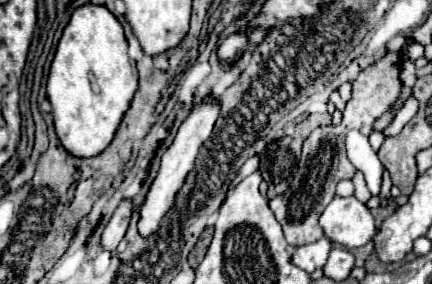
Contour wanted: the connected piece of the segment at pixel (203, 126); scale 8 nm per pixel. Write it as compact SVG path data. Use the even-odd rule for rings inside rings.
M211 95L203 97L203 101L197 103L197 105L191 109L191 113L187 115L187 119L181 123L181 127L179 127L179 131L177 131L173 143L171 143L171 145L165 149L165 153L161 155L159 171L157 171L157 175L155 175L155 179L153 179L153 183L151 183L151 187L149 187L149 191L147 191L147 195L145 195L143 205L139 207L137 231L139 231L141 237L153 237L153 235L157 233L157 229L161 227L165 215L169 213L169 209L173 207L173 203L175 203L175 199L177 199L177 193L179 193L181 187L185 185L187 175L189 175L189 173L193 171L193 167L195 167L195 159L197 159L197 155L199 155L201 145L211 137L213 125L215 125L215 121L217 121L217 117L219 117L219 111L221 111L221 105L219 105L219 101L217 101L215 97L211 97Z

